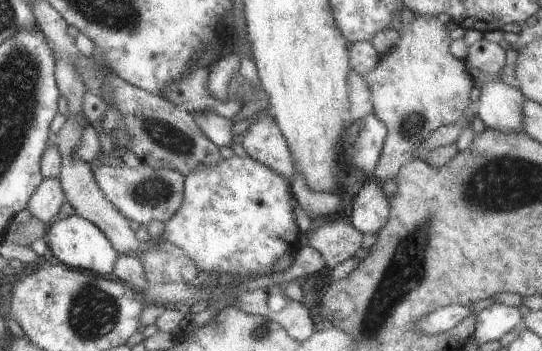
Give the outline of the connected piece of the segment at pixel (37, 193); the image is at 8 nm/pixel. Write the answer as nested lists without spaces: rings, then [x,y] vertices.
[[[58,177],[42,178],[36,190],[29,196],[24,209],[46,225],[51,224],[64,202],[64,193]]]

